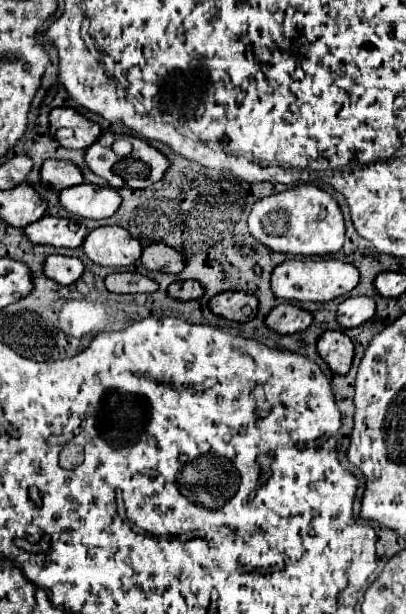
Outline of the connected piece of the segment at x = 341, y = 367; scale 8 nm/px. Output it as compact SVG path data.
M324 332L318 338L318 354L334 374L346 374L352 366L354 344L344 332Z

